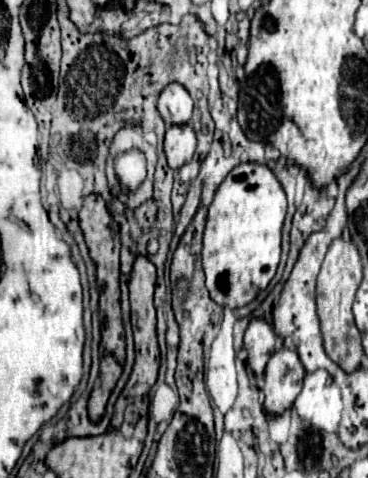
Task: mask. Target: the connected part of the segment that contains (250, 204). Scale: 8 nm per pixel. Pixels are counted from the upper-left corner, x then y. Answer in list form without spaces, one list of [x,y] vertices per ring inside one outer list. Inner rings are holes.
[[[241,163],[227,175],[209,207],[203,235],[203,269],[213,301],[227,307],[243,307],[269,285],[279,265],[285,213],[285,191],[267,165]]]

